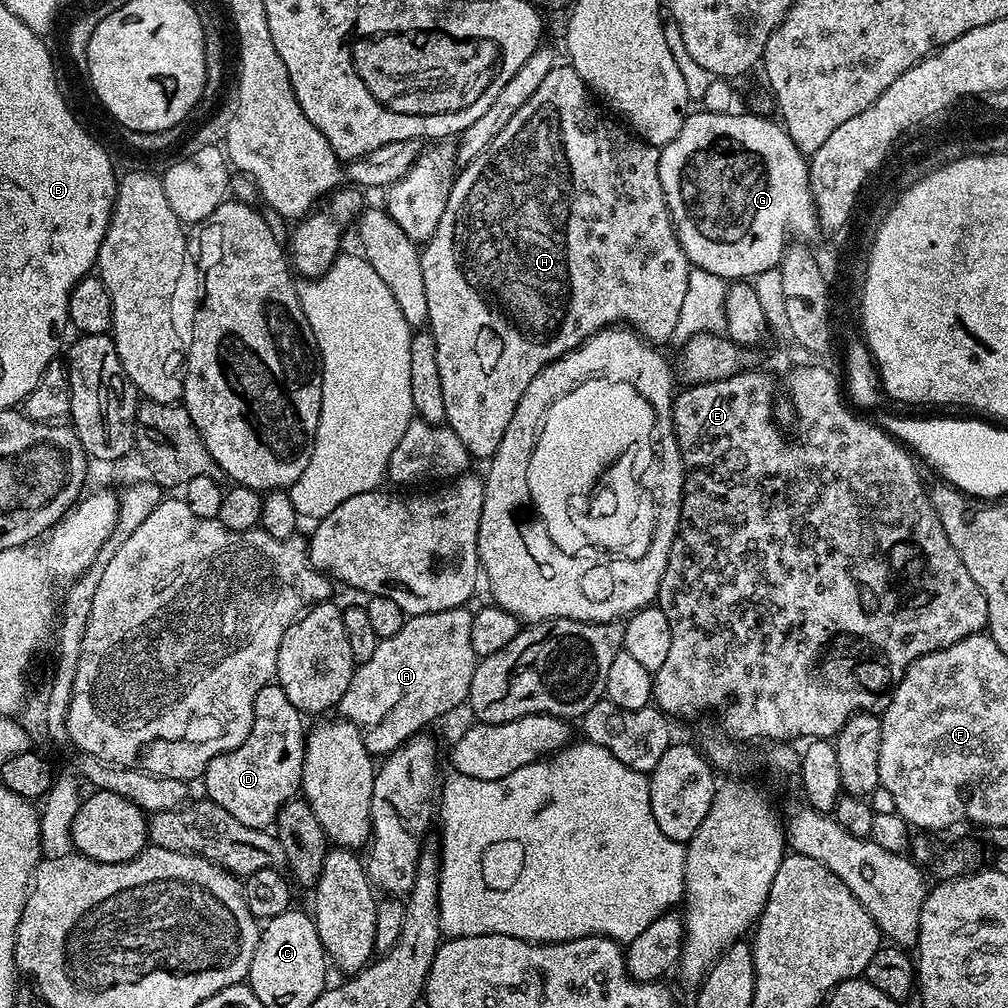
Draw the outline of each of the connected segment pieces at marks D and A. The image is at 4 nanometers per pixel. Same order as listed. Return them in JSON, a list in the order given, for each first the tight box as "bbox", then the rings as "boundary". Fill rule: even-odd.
[{"bbox":[202,683,306,829],"boundary":[[[278,683],[267,684],[258,690],[258,698],[254,698],[254,722],[246,742],[218,758],[214,758],[206,766],[202,777],[202,783],[206,791],[207,799],[213,800],[222,810],[230,810],[238,822],[246,826],[267,829],[275,821],[278,810],[288,800],[293,799],[301,791],[300,779],[302,778],[302,766],[304,765],[304,746],[306,743],[305,717],[286,698],[286,690]]]},{"bbox":[338,607,478,757],"boundary":[[[467,607],[407,617],[402,630],[398,630],[394,638],[381,640],[370,662],[359,665],[353,671],[350,686],[346,686],[346,694],[342,694],[340,699],[338,712],[343,719],[351,720],[363,729],[364,745],[373,757],[387,756],[405,740],[427,729],[424,728],[427,724],[434,723],[439,716],[454,711],[460,703],[463,705],[467,701],[478,663],[474,646],[470,646],[471,621],[472,612]]]}]

